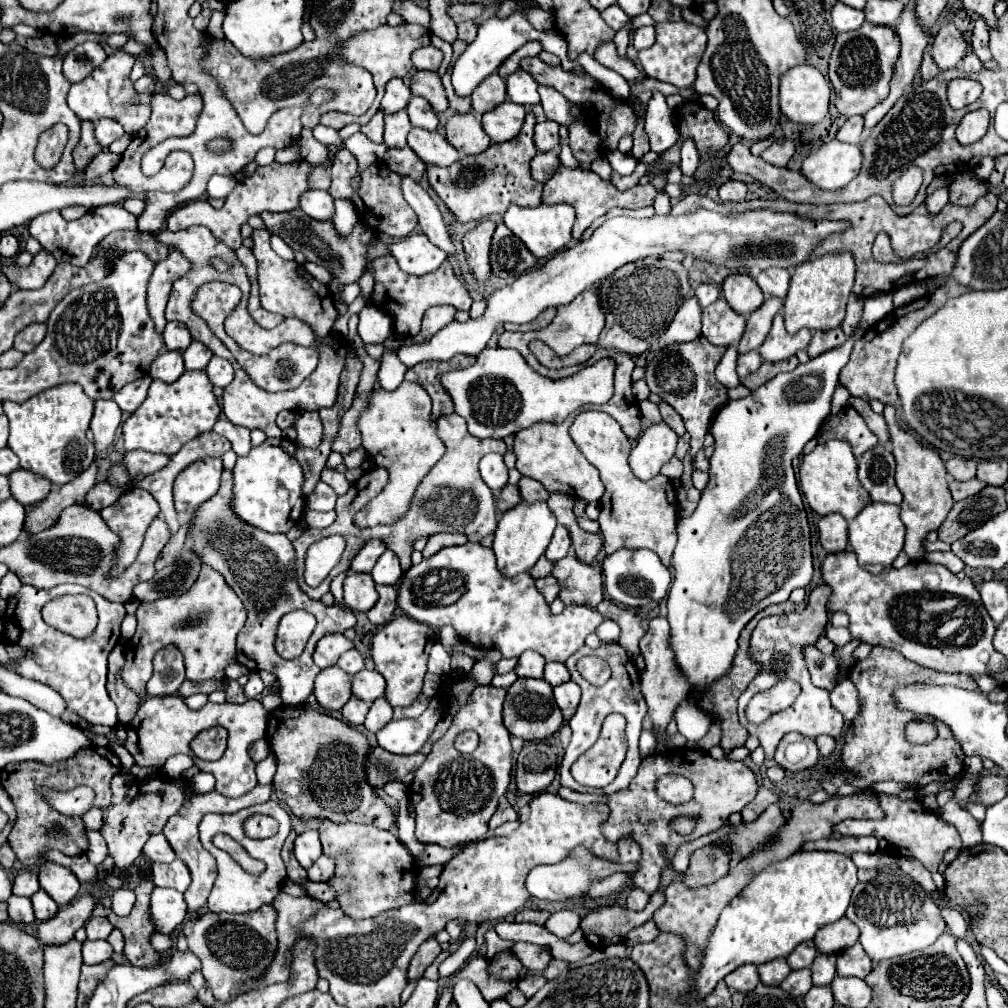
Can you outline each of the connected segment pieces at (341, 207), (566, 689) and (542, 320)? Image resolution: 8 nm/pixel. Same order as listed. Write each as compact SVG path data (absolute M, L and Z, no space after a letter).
M336 200L336 216L334 216L334 224L338 228L340 234L348 234L352 232L352 224L356 224L358 220L358 214L356 214L356 208L350 200Z
M572 680L564 682L564 684L560 684L560 686L554 688L554 698L556 698L556 704L562 710L576 708L578 702L580 702L580 688Z
M548 308L544 314L540 314L536 320L532 320L532 322L528 322L528 324L522 324L520 328L526 328L526 330L538 330L538 328L544 328L544 326L548 326L550 324L550 320L554 318L554 314L556 314L556 310L554 308Z

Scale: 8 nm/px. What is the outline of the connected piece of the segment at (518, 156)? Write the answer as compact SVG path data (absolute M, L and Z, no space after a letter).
M526 112L526 122L520 134L504 144L492 144L480 156L464 156L460 162L448 168L428 166L428 182L444 204L452 210L458 222L486 220L492 216L502 216L510 204L518 206L538 206L542 196L542 184L536 184L528 172L528 164L536 154L534 148L534 124L532 112Z

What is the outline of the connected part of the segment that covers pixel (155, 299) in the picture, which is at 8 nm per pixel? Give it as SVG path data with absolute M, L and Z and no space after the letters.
M170 250L168 258L164 262L158 262L152 276L150 276L146 300L148 300L150 318L154 320L154 326L156 326L158 334L162 334L164 326L168 324L166 318L164 318L164 308L168 304L170 288L172 288L174 280L180 278L190 268L192 268L192 264L188 260L184 260L184 256L180 256L180 252Z

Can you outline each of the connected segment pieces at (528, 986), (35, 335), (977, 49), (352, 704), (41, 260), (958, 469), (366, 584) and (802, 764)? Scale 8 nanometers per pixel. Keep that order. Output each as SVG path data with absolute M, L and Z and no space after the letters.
M522 978L522 980L518 982L518 988L526 994L526 998L530 998L530 996L534 996L536 990L538 990L540 986L544 986L544 984L546 984L544 978Z
M30 324L14 338L14 348L24 354L32 352L32 348L36 348L42 342L44 334L46 334L46 324Z
M978 18L974 22L974 30L972 30L972 52L982 62L988 62L992 58L992 54L988 50L988 24L986 24L984 18Z
M352 696L352 698L344 704L344 708L342 708L340 712L342 712L342 716L344 716L344 720L346 720L348 724L352 724L352 726L360 726L360 724L364 724L364 720L366 720L368 704L366 704L364 700Z
M38 252L32 260L30 266L20 268L14 264L2 266L2 274L8 278L10 284L16 284L18 288L24 290L32 290L32 288L40 288L54 272L56 268L56 258L50 252Z
M952 456L946 462L946 470L956 480L970 480L970 478L976 476L976 460L962 458L962 456Z
M350 570L344 580L344 604L354 612L368 612L376 600L378 592L372 576Z
M796 732L784 736L784 740L780 742L780 748L776 750L774 760L778 766L782 766L788 772L800 772L800 770L818 766L822 762L816 742Z

